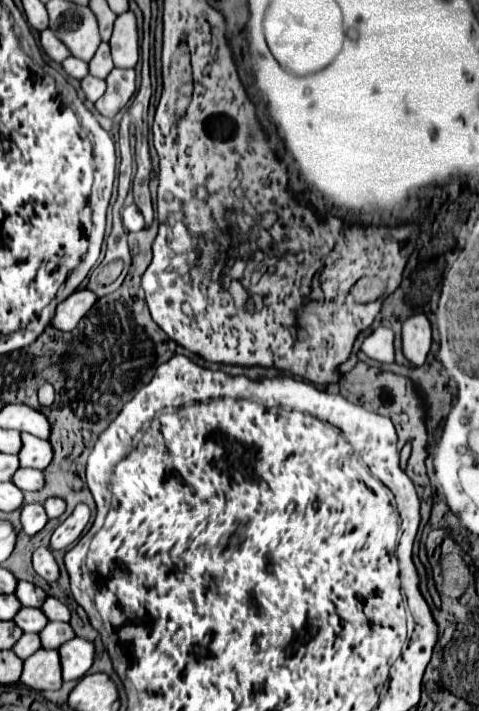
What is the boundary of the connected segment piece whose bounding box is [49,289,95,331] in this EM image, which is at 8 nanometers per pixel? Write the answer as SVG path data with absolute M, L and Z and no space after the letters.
M79 289L73 295L69 295L65 301L61 301L55 309L55 315L51 317L51 327L53 329L61 329L61 331L69 331L75 329L79 319L91 309L91 305L95 303L95 297L91 291L87 289Z

